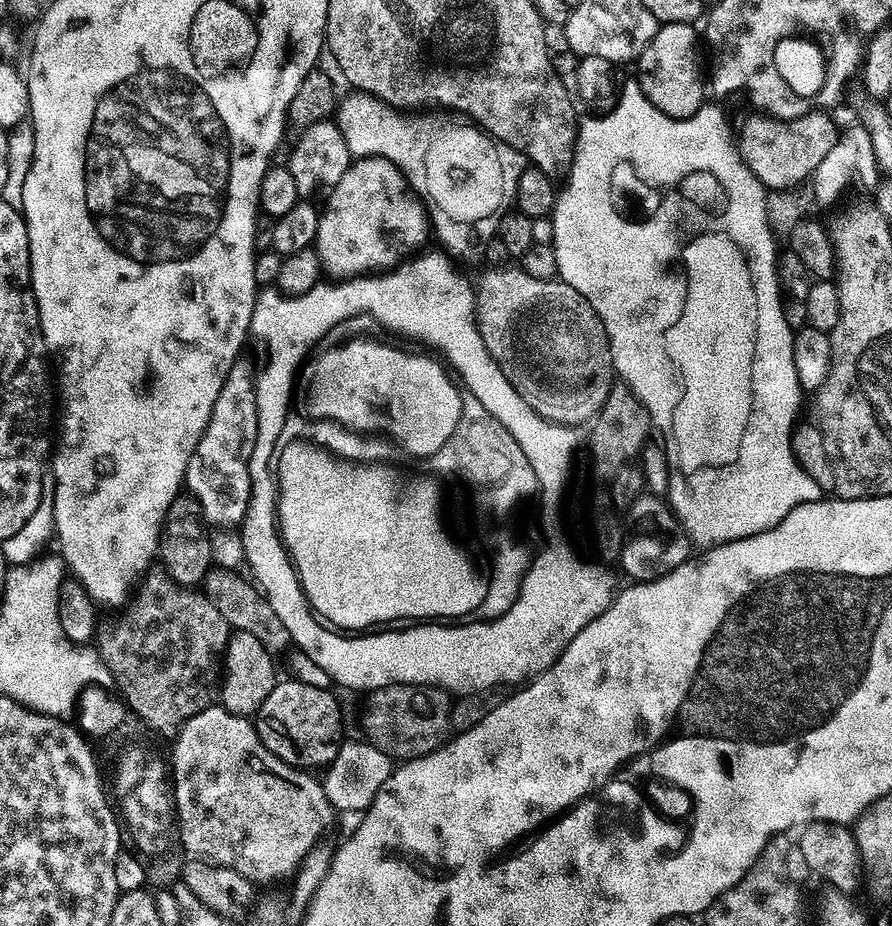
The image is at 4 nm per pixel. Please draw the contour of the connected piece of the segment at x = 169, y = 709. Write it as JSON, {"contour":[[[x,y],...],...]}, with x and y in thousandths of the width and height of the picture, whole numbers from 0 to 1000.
{"contour":[[[167,617],[156,627],[150,643],[138,658],[140,661],[122,678],[111,679],[110,703],[127,729],[129,746],[142,761],[142,768],[149,774],[152,772],[163,778],[177,794],[196,797],[220,771],[239,763],[249,739],[249,718],[258,679],[253,667],[244,663],[240,650],[235,650],[228,638],[202,630],[187,617],[175,617]]]}

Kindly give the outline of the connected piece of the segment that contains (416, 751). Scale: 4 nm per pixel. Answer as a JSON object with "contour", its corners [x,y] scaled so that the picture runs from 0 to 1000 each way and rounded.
{"contour":[[[438,739],[432,743],[416,744],[411,748],[410,755],[413,757],[408,760],[408,770],[404,773],[404,782],[408,785],[409,790],[407,794],[410,796],[411,802],[432,812],[434,816],[439,817],[441,822],[452,823],[470,816],[481,816],[503,798],[502,786],[508,785],[507,761],[509,756],[497,743],[469,739]]]}

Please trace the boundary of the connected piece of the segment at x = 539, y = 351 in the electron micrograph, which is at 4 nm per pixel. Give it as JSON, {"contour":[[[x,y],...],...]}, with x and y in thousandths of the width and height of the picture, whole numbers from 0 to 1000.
{"contour":[[[570,287],[552,295],[536,307],[534,343],[545,369],[545,378],[558,391],[563,404],[581,421],[581,425],[600,445],[615,457],[658,459],[675,443],[688,418],[686,379],[675,343],[631,302],[604,302],[584,294],[582,288]]]}

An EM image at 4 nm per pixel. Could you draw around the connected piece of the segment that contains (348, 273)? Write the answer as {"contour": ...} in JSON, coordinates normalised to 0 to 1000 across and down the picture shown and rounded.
{"contour":[[[427,168],[396,172],[364,216],[352,270],[359,275],[360,290],[379,298],[372,300],[404,300],[438,290],[450,280],[448,259],[457,263],[475,263],[480,255],[482,259],[482,234],[475,217],[459,206],[448,181]]]}

